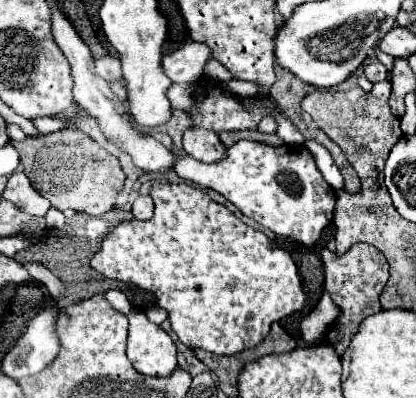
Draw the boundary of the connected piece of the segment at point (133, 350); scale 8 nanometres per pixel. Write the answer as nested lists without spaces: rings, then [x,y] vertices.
[[[110,289],[104,293],[108,303],[124,313],[130,321],[130,329],[128,329],[128,361],[132,363],[132,367],[136,371],[140,371],[142,375],[148,375],[148,377],[168,377],[172,375],[172,371],[176,371],[178,367],[178,361],[176,361],[176,345],[174,341],[170,339],[170,335],[166,331],[162,331],[158,325],[150,323],[146,319],[146,315],[134,307],[130,307],[126,295],[122,291],[116,291],[116,289]]]

